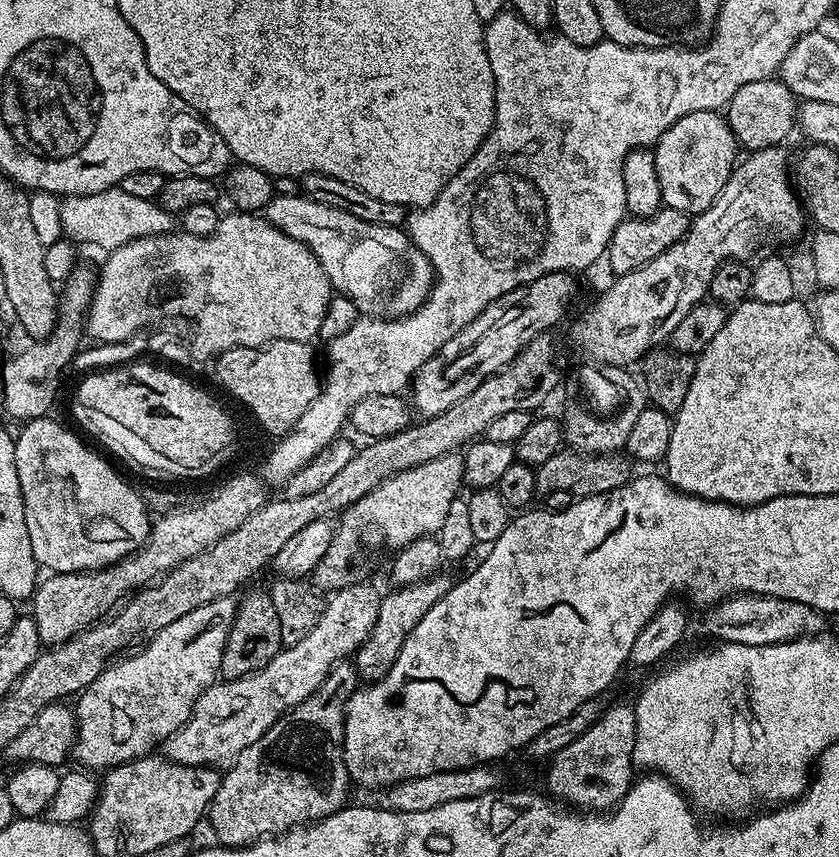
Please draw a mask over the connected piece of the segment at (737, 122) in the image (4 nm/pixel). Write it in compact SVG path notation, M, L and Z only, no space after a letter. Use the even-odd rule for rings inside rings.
M779 78L746 82L746 86L742 86L742 90L738 90L738 94L734 94L734 98L730 98L730 102L726 105L726 119L730 130L736 135L737 145L741 149L748 148L744 150L753 153L763 148L774 148L783 145L785 143L784 139L791 134L792 128L794 132L797 127L798 97Z

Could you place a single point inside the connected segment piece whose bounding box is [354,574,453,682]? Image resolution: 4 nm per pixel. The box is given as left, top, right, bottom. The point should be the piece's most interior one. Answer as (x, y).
(399, 611)

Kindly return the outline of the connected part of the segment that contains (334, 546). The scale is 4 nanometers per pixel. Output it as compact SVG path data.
M459 451L447 452L430 462L422 462L410 470L402 470L382 486L370 490L358 502L354 502L339 517L335 525L330 548L318 562L314 571L314 584L317 589L335 590L342 586L359 584L364 576L364 552L360 549L360 535L367 530L368 524L380 520L382 527L388 531L388 540L393 549L405 548L423 536L439 533L442 521L450 511L450 502L458 499L459 488L464 481L464 458Z

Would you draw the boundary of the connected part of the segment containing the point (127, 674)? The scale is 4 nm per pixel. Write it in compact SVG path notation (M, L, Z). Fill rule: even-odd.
M230 595L214 598L214 602L198 606L198 610L190 610L190 614L170 622L166 630L158 630L145 648L112 664L79 693L75 701L77 704L74 704L77 721L75 759L78 758L85 769L100 772L149 755L155 745L157 747L179 732L190 718L200 695L211 684L217 683L222 654L226 650L226 638L230 634L237 607L237 597Z

